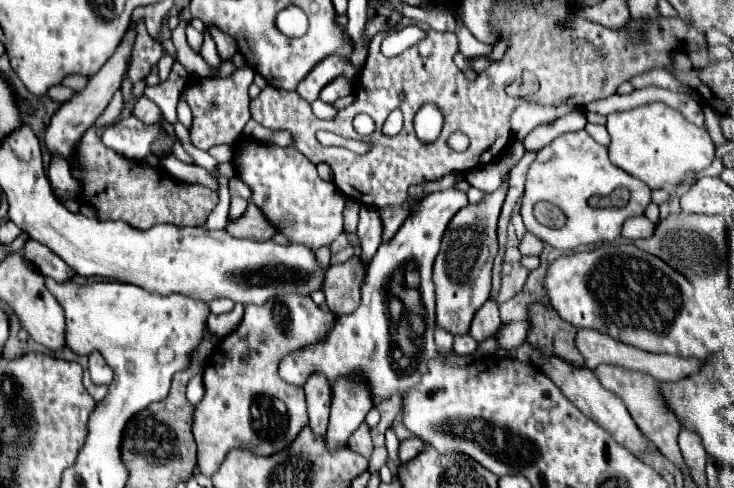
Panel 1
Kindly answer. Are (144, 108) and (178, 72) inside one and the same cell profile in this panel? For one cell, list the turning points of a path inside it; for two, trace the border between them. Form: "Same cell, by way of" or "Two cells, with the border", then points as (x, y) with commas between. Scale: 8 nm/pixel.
Two cells, with the border (144, 94), (159, 106), (163, 116), (165, 116), (165, 120), (175, 127)

